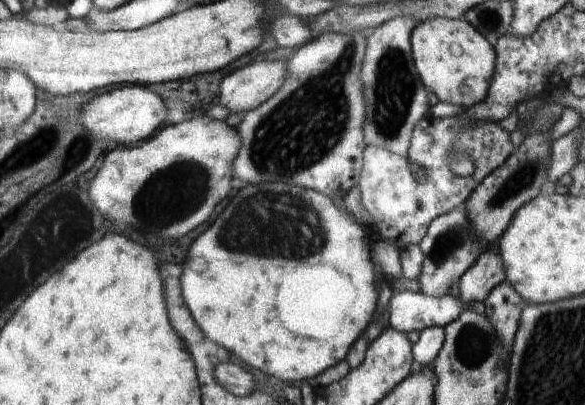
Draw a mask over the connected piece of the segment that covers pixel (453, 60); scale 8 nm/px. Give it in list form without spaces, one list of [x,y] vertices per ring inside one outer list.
[[[436,17],[419,23],[410,36],[413,60],[417,74],[428,93],[433,92],[439,102],[447,102],[462,108],[471,108],[485,100],[493,74],[496,54],[492,44],[467,21]]]

